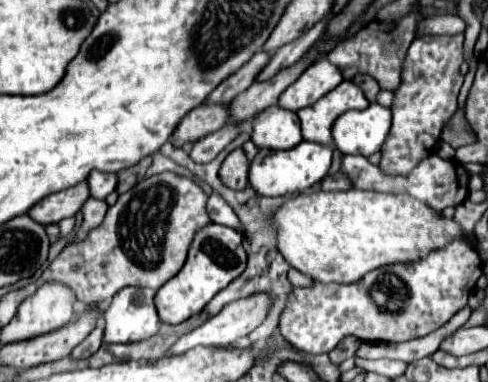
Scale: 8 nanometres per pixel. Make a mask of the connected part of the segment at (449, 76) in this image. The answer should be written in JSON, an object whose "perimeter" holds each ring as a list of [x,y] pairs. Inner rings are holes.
{"perimeter":[[[464,33],[454,36],[425,35],[411,43],[403,61],[401,85],[391,105],[391,131],[381,145],[379,169],[387,175],[409,175],[415,165],[433,155],[443,125],[457,111],[457,95],[463,85],[459,73],[463,63]]]}

